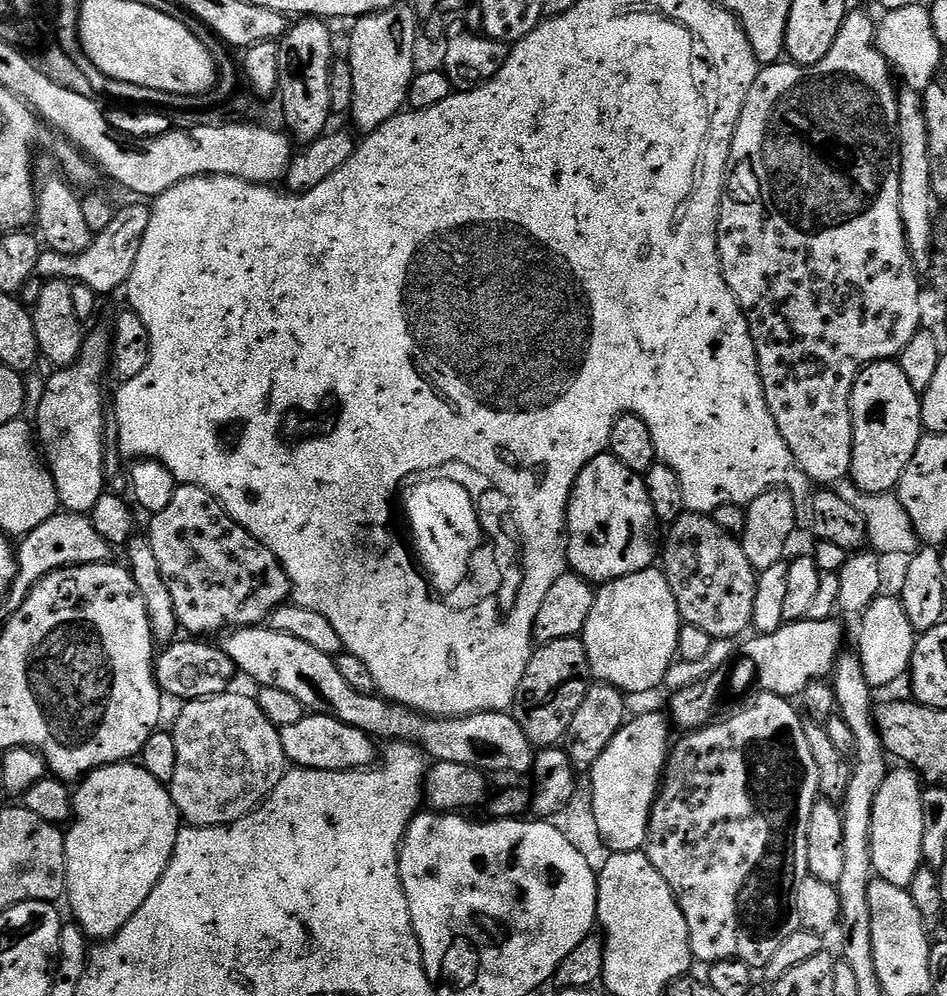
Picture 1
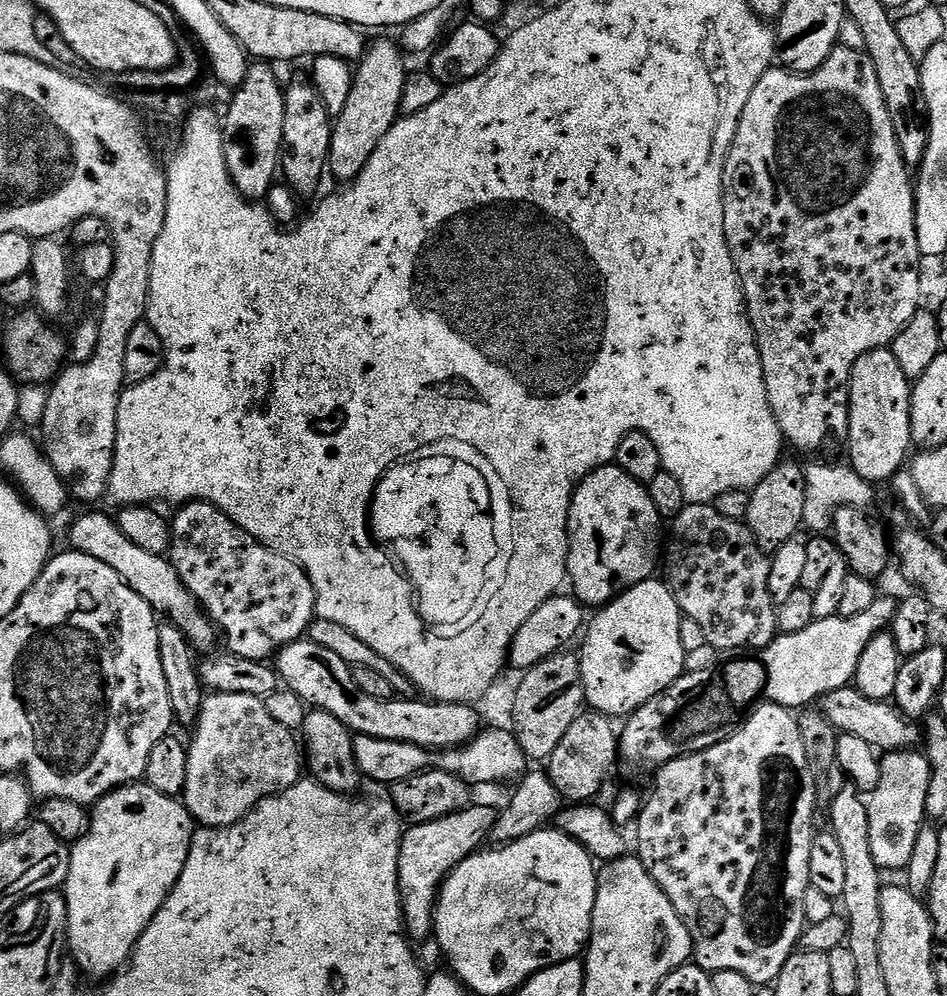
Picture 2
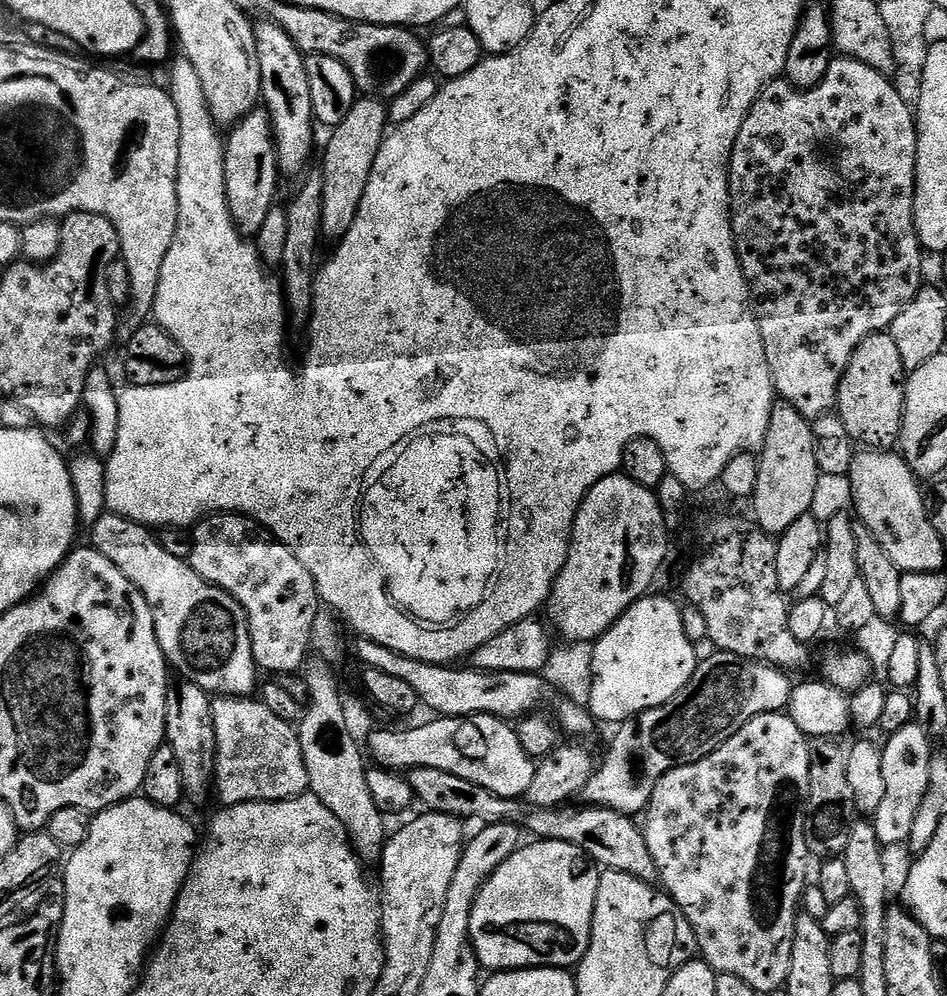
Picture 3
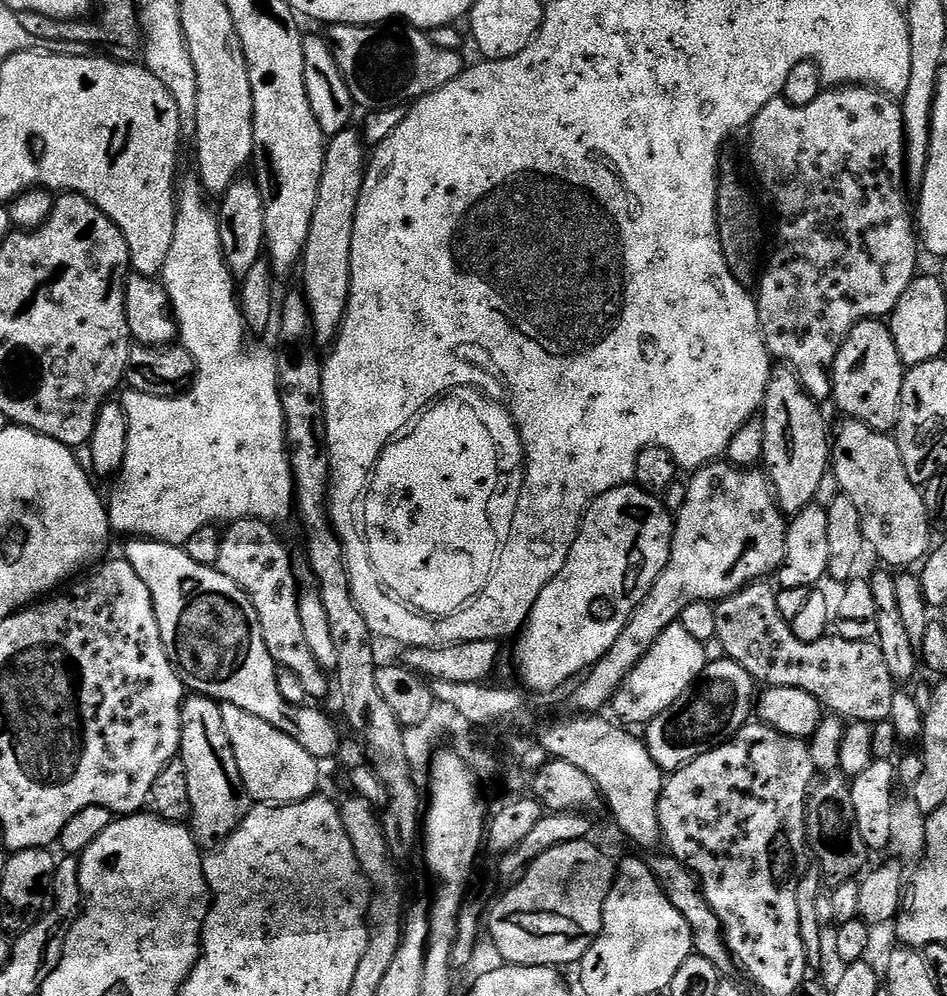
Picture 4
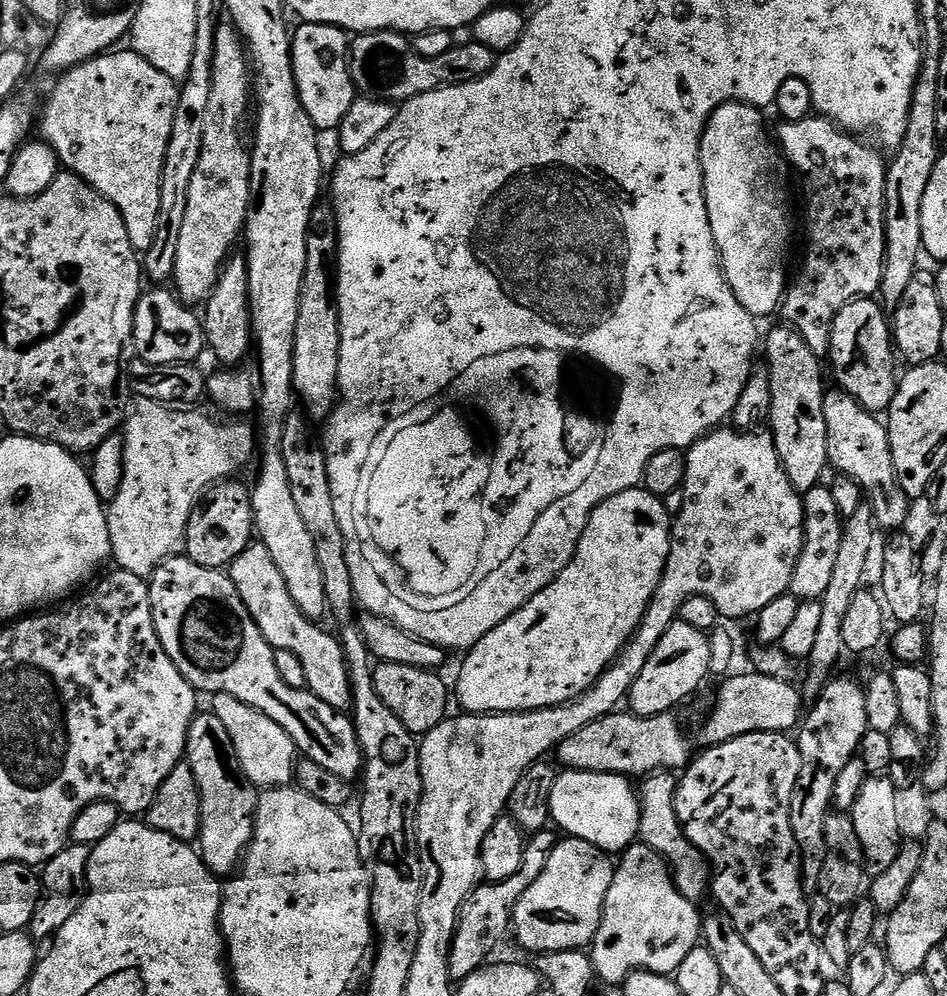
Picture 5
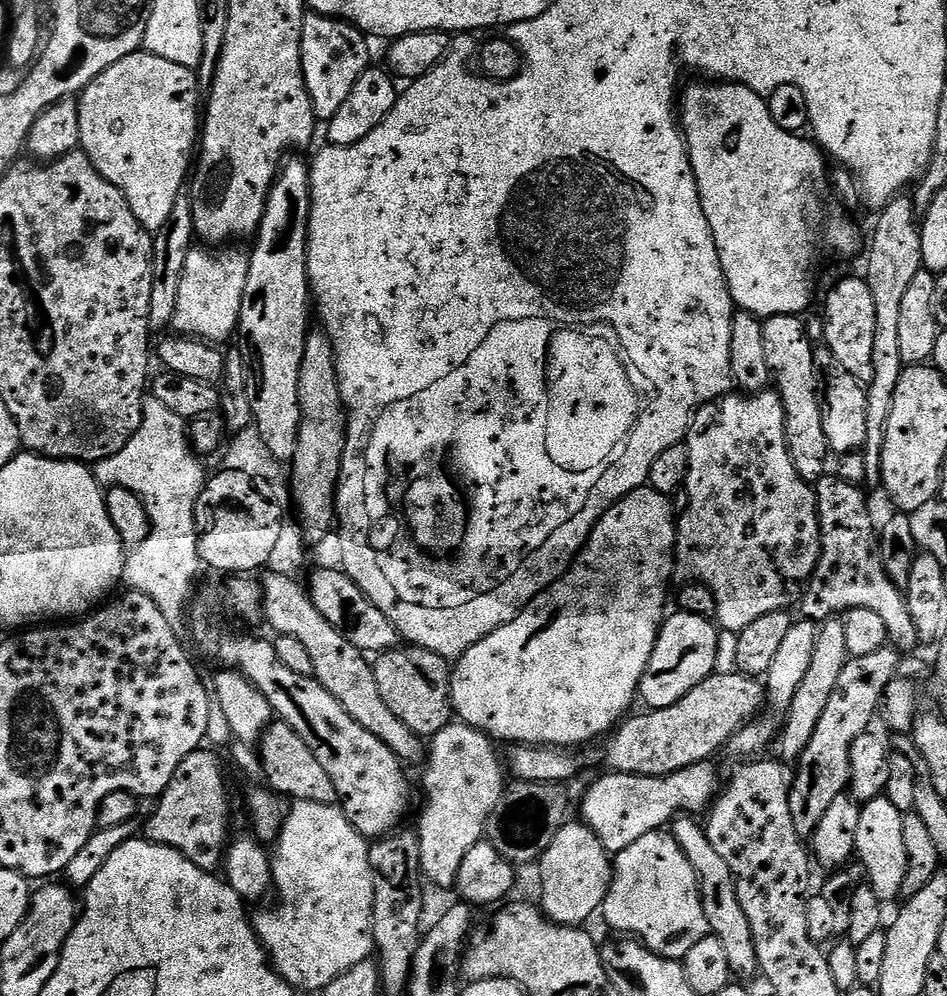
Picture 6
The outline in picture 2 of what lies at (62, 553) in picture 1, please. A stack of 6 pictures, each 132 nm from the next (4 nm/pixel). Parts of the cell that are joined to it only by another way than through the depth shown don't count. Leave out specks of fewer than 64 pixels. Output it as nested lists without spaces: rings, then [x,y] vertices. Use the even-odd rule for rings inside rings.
[[[88,510],[85,516],[80,516],[73,522],[72,529],[68,532],[68,540],[72,543],[69,545],[77,552],[90,554],[90,558],[98,558],[98,562],[106,562],[106,566],[110,566],[114,574],[121,576],[124,583],[130,586],[130,590],[142,597],[152,607],[153,612],[165,612],[168,615],[165,617],[182,630],[182,634],[197,653],[211,653],[215,649],[212,647],[215,646],[216,640],[218,644],[218,629],[204,615],[200,603],[188,593],[171,562],[163,556],[149,554],[147,550],[134,546],[134,542],[130,542],[130,538],[126,538],[126,534],[118,530],[111,515],[92,511],[96,510]]]

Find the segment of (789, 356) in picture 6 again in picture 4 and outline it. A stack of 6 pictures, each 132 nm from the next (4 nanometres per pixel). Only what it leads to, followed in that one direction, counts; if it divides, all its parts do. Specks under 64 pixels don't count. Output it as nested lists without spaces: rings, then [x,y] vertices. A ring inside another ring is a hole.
[[[787,366],[773,367],[764,395],[763,471],[772,486],[780,511],[800,512],[813,503],[825,487],[824,475],[830,472],[830,428],[820,413],[821,405],[804,391],[799,376]]]

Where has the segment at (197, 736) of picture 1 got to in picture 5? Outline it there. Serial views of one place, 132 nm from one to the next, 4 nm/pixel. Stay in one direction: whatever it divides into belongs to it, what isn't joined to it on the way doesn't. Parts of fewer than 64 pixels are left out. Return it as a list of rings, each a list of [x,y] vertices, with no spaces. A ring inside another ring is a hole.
[[[218,692],[211,700],[210,710],[222,721],[222,726],[226,726],[230,742],[234,742],[234,754],[238,754],[238,762],[253,786],[257,790],[289,787],[293,783],[298,763],[298,749],[290,734],[286,734],[278,722],[266,718],[266,714],[254,706],[238,702],[238,698],[230,694]]]

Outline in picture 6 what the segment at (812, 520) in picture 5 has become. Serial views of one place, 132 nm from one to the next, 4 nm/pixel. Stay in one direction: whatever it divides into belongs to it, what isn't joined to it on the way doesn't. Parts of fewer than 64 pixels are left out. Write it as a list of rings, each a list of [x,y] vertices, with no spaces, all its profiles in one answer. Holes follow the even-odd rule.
[[[835,474],[815,481],[816,513],[820,519],[820,557],[812,577],[802,592],[798,608],[809,620],[823,622],[851,608],[874,610],[886,625],[888,644],[907,654],[919,645],[914,621],[907,610],[905,593],[895,588],[880,561],[878,528],[872,525],[872,512],[863,487],[842,482]]]

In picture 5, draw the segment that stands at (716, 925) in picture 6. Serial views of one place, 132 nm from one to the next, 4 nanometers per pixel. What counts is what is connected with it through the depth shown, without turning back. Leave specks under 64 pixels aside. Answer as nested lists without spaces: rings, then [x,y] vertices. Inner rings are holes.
[[[671,771],[653,772],[639,785],[640,835],[639,839],[668,865],[676,888],[687,900],[700,902],[710,892],[710,869],[707,860],[690,843],[676,813],[676,786],[678,780]]]

